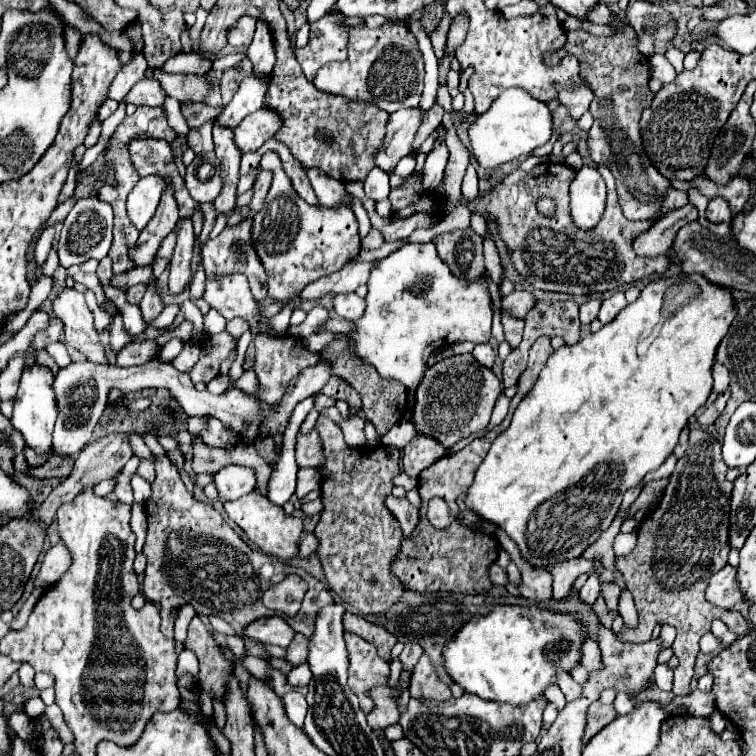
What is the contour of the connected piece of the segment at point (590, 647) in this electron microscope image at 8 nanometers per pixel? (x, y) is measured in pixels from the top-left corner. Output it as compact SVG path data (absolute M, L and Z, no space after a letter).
M590 636L584 641L581 654L582 666L589 672L592 671L592 669L598 669L598 665L600 665L600 650L598 649L596 641L592 640Z

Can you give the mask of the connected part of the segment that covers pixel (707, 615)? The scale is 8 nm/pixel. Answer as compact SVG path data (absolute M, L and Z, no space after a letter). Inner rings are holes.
M704 427L690 429L690 443L686 455L678 459L670 483L664 491L660 507L654 509L638 527L636 547L624 555L616 555L616 571L624 577L626 589L634 595L640 623L636 629L624 627L622 641L644 643L652 637L658 623L676 627L676 641L672 653L680 665L674 669L674 695L686 697L690 693L690 679L694 677L694 663L698 655L698 641L710 631L714 619L722 619L736 635L746 635L748 623L738 611L724 611L708 605L704 589L708 577L718 573L728 559L728 515L732 483L726 481L726 469L720 455L718 439Z

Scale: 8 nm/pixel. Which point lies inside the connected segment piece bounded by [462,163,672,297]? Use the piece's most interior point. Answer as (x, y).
(585, 261)

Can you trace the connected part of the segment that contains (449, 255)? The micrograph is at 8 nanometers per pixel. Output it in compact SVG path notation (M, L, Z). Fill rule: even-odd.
M454 231L438 235L432 241L438 249L442 261L450 267L456 277L474 283L484 273L484 255L482 255L482 239L472 231Z

